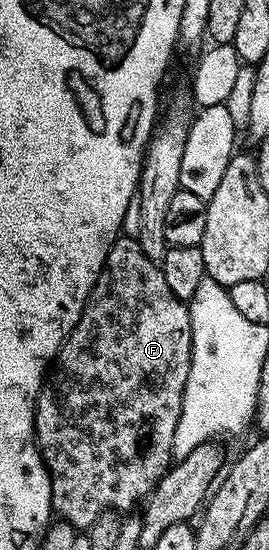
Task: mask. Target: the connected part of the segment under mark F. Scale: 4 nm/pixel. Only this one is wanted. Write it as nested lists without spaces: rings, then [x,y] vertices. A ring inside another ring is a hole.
[[[126,234],[116,239],[114,246],[105,258],[105,266],[93,286],[83,308],[77,326],[63,340],[59,352],[53,361],[49,375],[43,381],[43,388],[35,399],[35,442],[39,446],[39,455],[43,457],[43,465],[47,467],[51,483],[51,511],[58,519],[64,520],[76,530],[85,530],[102,512],[112,510],[127,514],[135,503],[146,501],[155,483],[166,474],[173,463],[171,447],[173,446],[173,430],[177,430],[177,418],[181,418],[185,382],[189,378],[191,365],[191,309],[184,301],[179,300],[173,290],[165,283],[165,274],[156,261],[147,257],[141,250],[138,239]]]

